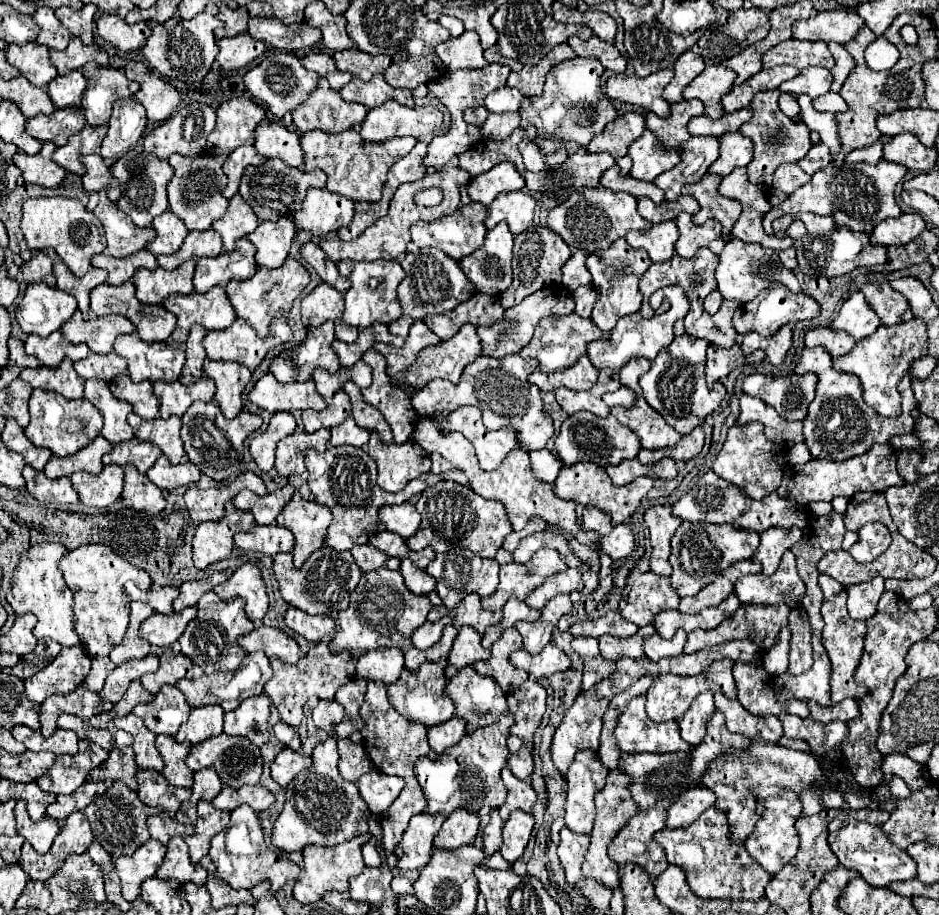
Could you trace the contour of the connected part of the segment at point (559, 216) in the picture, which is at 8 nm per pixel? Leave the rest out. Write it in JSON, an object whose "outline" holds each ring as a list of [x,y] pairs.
{"outline":[[[606,187],[600,189],[580,189],[568,201],[556,205],[548,211],[548,227],[558,233],[568,247],[584,249],[588,253],[596,253],[600,249],[610,247],[618,237],[624,237],[632,229],[650,229],[652,225],[642,219],[636,211],[636,199],[628,193],[614,193]]]}

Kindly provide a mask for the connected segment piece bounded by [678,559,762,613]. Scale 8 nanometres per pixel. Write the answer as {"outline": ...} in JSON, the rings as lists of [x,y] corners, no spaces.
{"outline":[[[750,559],[740,561],[738,565],[732,565],[730,569],[726,569],[726,573],[720,573],[714,583],[706,585],[706,589],[696,593],[694,597],[680,599],[678,611],[680,613],[698,613],[706,607],[718,607],[734,591],[734,585],[736,585],[738,577],[750,575],[750,573],[760,573],[760,571],[762,571],[762,565],[758,565]]]}

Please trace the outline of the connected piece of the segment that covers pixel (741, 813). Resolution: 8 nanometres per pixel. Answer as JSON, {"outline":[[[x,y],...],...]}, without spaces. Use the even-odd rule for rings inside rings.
{"outline":[[[752,741],[750,751],[736,751],[718,757],[702,777],[702,783],[716,793],[716,807],[726,813],[730,825],[730,841],[734,845],[744,845],[744,841],[752,835],[756,821],[764,813],[764,803],[768,797],[776,797],[784,791],[792,791],[798,797],[804,791],[820,793],[820,803],[830,809],[840,809],[844,805],[842,793],[830,787],[824,771],[820,769],[818,761],[810,753],[792,751],[780,745],[772,745],[768,741]]]}

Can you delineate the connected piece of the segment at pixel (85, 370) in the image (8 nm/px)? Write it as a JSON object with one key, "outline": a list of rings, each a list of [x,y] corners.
{"outline":[[[114,351],[108,355],[98,355],[98,353],[90,353],[86,359],[80,359],[74,363],[74,369],[80,377],[84,379],[100,379],[100,381],[110,381],[116,375],[126,373],[126,361],[116,355]]]}

